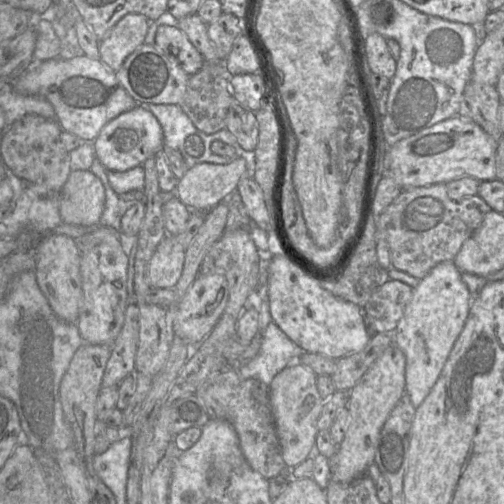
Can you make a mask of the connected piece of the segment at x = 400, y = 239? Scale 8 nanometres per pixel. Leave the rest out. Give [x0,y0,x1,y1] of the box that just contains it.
[377,183,491,280]

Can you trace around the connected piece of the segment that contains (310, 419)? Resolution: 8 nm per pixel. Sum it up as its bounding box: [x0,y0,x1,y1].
[269,361,323,468]

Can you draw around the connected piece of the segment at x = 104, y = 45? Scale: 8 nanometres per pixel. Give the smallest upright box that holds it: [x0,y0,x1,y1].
[99,14,149,71]

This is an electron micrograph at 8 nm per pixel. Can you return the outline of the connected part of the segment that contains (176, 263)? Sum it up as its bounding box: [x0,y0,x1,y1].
[147,235,185,288]

